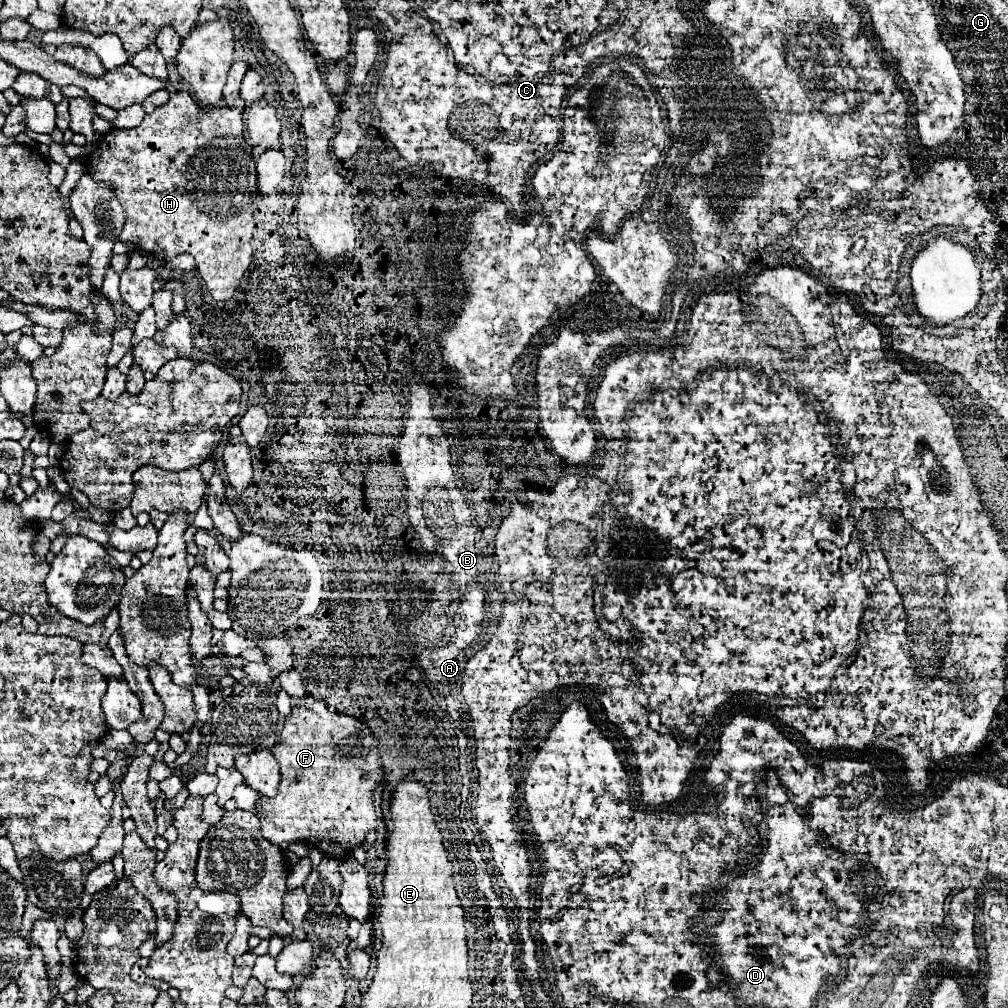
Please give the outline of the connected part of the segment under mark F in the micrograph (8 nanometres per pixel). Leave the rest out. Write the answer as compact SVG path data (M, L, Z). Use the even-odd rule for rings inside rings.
M318 700L312 706L296 706L292 714L284 722L284 730L280 736L280 744L272 748L280 764L280 788L274 798L260 796L256 804L256 816L262 824L262 836L272 844L278 844L284 852L294 842L304 842L316 846L322 854L342 858L344 854L352 854L364 840L364 836L376 828L376 812L374 812L374 788L384 780L384 766L380 758L378 738L372 734L368 724L360 718L332 712L326 702ZM346 756L352 760L346 762Z

